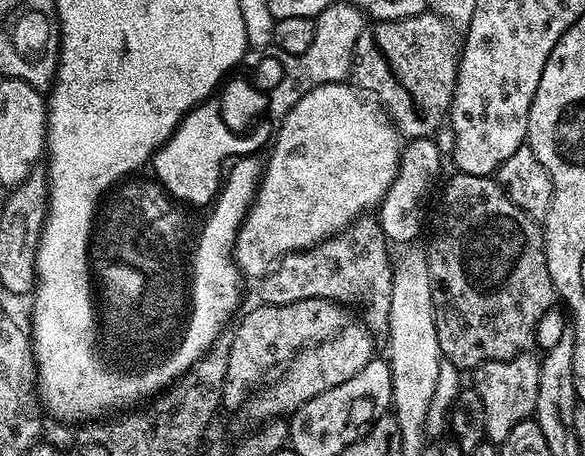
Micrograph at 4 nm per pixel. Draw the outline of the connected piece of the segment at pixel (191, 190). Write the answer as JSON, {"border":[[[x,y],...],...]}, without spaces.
{"border":[[[208,97],[180,120],[170,139],[156,150],[151,160],[158,165],[160,185],[166,194],[174,191],[192,201],[206,201],[222,189],[222,183],[228,181],[222,179],[222,171],[228,170],[224,161],[230,159],[232,165],[232,159],[238,155],[257,156],[250,141],[244,141],[242,135],[234,135],[224,127],[220,119],[220,105],[212,105]]]}

